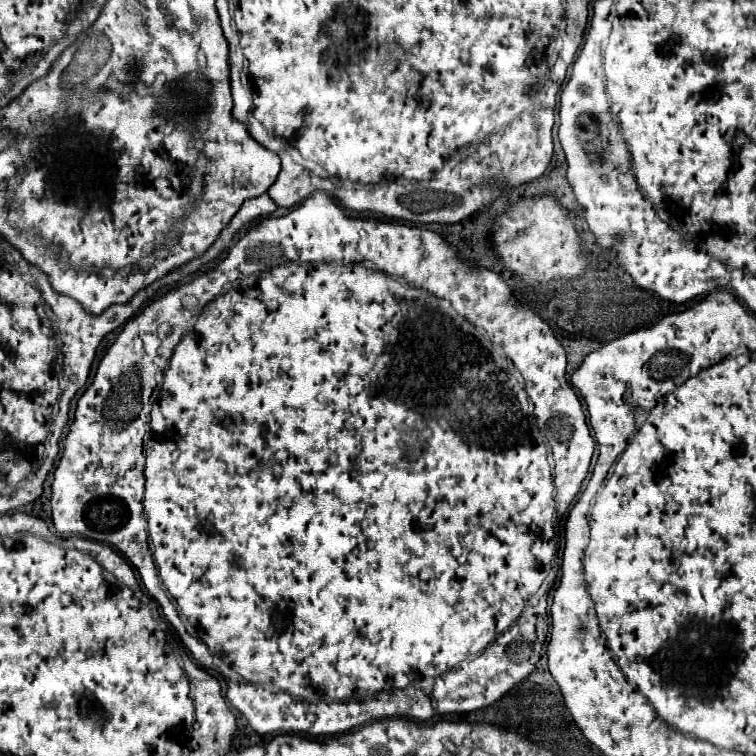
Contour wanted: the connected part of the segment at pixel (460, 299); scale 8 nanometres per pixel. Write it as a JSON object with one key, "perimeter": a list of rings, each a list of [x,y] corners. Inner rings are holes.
{"perimeter":[[[315,192],[315,194],[313,194],[313,196],[311,196],[311,198],[307,198],[307,200],[305,200],[305,202],[303,202],[303,204],[301,204],[301,206],[296,206],[296,207],[295,207],[295,208],[294,208],[294,209],[293,209],[293,210],[291,210],[291,212],[289,212],[289,214],[285,214],[285,216],[279,216],[279,218],[261,218],[261,220],[259,220],[259,222],[255,222],[255,224],[253,224],[253,226],[251,226],[251,228],[249,228],[249,230],[247,230],[247,234],[245,234],[245,236],[243,236],[243,238],[241,238],[241,240],[237,240],[237,242],[235,242],[235,244],[233,244],[233,246],[231,246],[231,248],[229,248],[229,250],[227,250],[227,254],[225,254],[225,256],[223,256],[223,258],[221,258],[221,260],[219,260],[219,262],[217,262],[217,266],[215,266],[215,268],[213,268],[213,270],[207,270],[207,272],[203,272],[203,274],[199,274],[199,276],[195,276],[195,278],[193,278],[193,280],[191,280],[191,282],[187,282],[187,284],[181,284],[181,286],[177,286],[177,288],[173,288],[173,290],[169,290],[169,292],[167,292],[167,294],[163,294],[163,296],[159,296],[159,298],[155,298],[155,300],[151,300],[151,302],[149,302],[149,304],[147,304],[147,306],[145,306],[145,308],[143,308],[143,310],[141,310],[141,312],[139,312],[139,314],[137,314],[137,316],[135,316],[135,318],[131,318],[131,320],[129,320],[129,322],[127,322],[127,324],[125,324],[125,326],[123,326],[123,330],[121,330],[121,334],[119,334],[119,336],[117,336],[117,340],[115,340],[115,342],[113,342],[113,346],[111,346],[111,348],[109,348],[109,350],[107,350],[107,354],[105,354],[105,356],[103,356],[103,360],[101,360],[101,362],[99,362],[99,368],[97,368],[97,372],[95,372],[95,378],[93,378],[93,382],[91,382],[91,386],[89,386],[89,388],[87,388],[87,390],[85,390],[85,392],[83,392],[83,396],[81,396],[81,398],[79,398],[79,402],[77,402],[77,410],[75,410],[75,420],[73,420],[73,424],[71,424],[71,430],[69,430],[69,434],[67,434],[67,440],[65,440],[65,450],[63,450],[63,456],[61,456],[61,460],[59,460],[59,466],[57,466],[57,468],[55,468],[55,474],[53,474],[53,484],[51,484],[51,488],[53,488],[53,496],[51,496],[51,510],[53,510],[53,526],[55,526],[55,530],[57,530],[57,532],[59,532],[59,534],[79,534],[79,536],[83,536],[83,538],[89,538],[89,540],[97,540],[97,542],[103,542],[103,544],[109,544],[109,546],[113,546],[113,548],[115,548],[115,550],[119,550],[119,552],[121,552],[121,554],[123,554],[123,556],[125,556],[125,558],[127,558],[127,560],[129,560],[129,562],[131,562],[131,564],[133,564],[133,566],[135,566],[135,568],[137,568],[137,572],[139,572],[139,576],[141,576],[141,578],[143,578],[143,584],[145,584],[145,588],[147,588],[147,592],[149,592],[149,594],[151,594],[151,596],[153,596],[153,598],[155,598],[155,600],[157,600],[157,604],[159,604],[159,606],[161,606],[161,610],[163,610],[163,614],[165,614],[165,618],[167,618],[167,620],[169,620],[169,622],[171,622],[171,624],[173,624],[173,626],[175,626],[175,630],[177,630],[177,634],[179,634],[179,638],[181,638],[181,642],[183,642],[183,644],[185,644],[185,648],[187,648],[187,650],[189,650],[189,652],[191,652],[191,654],[193,654],[193,658],[195,658],[195,660],[197,660],[197,662],[199,662],[199,664],[201,664],[201,666],[202,666],[202,667],[204,667],[204,668],[211,668],[211,665],[212,665],[212,664],[213,664],[213,660],[214,660],[214,658],[216,658],[216,657],[217,657],[217,658],[219,658],[219,660],[223,660],[223,662],[225,662],[225,664],[227,664],[227,666],[231,666],[231,668],[233,668],[233,670],[235,670],[235,672],[237,672],[237,674],[241,674],[241,676],[243,676],[243,678],[245,678],[245,680],[249,680],[249,682],[253,682],[253,684],[247,684],[247,682],[245,682],[245,700],[231,700],[231,704],[233,704],[233,706],[235,706],[235,708],[237,708],[237,710],[239,710],[239,712],[241,712],[241,714],[243,714],[243,716],[245,716],[245,718],[247,718],[247,720],[249,720],[249,724],[251,724],[251,728],[253,728],[253,730],[255,730],[255,732],[259,732],[259,734],[277,734],[277,732],[295,732],[295,734],[309,734],[309,736],[313,736],[313,738],[317,738],[317,736],[333,736],[333,734],[343,734],[343,732],[351,732],[351,730],[355,730],[355,728],[359,728],[359,726],[363,726],[363,724],[369,724],[369,722],[373,722],[373,720],[383,720],[383,718],[393,718],[393,716],[405,716],[405,718],[415,718],[415,720],[429,720],[429,718],[433,718],[433,716],[443,716],[443,714],[465,714],[465,712],[473,712],[473,710],[481,710],[481,708],[487,708],[487,706],[489,706],[489,704],[493,704],[493,702],[497,702],[497,700],[499,700],[499,698],[501,698],[501,696],[503,696],[503,694],[505,694],[505,692],[509,692],[509,690],[511,690],[511,688],[513,688],[513,686],[515,686],[515,684],[519,684],[519,682],[521,682],[521,680],[523,680],[523,678],[527,678],[527,676],[529,676],[529,674],[531,674],[531,672],[533,672],[533,670],[535,670],[535,666],[537,666],[537,662],[539,662],[539,658],[541,658],[541,648],[543,648],[543,644],[541,644],[541,642],[546,642],[546,640],[547,640],[547,637],[548,637],[548,635],[547,635],[547,634],[548,634],[548,627],[549,627],[549,622],[548,622],[548,620],[547,620],[547,619],[544,619],[544,618],[543,618],[543,617],[542,617],[542,616],[545,616],[545,612],[547,612],[547,610],[545,610],[545,608],[547,608],[547,593],[548,593],[548,592],[549,592],[549,590],[550,590],[550,586],[551,586],[551,585],[550,585],[550,584],[549,584],[549,583],[547,583],[547,584],[546,584],[546,582],[545,582],[545,583],[544,583],[544,586],[543,586],[543,585],[542,585],[542,584],[541,584],[541,582],[544,582],[544,580],[545,580],[545,576],[547,576],[547,572],[548,572],[548,574],[549,574],[549,573],[551,573],[551,572],[557,572],[557,571],[558,571],[558,569],[556,569],[556,568],[551,568],[551,556],[555,556],[555,552],[557,552],[557,549],[558,549],[558,548],[557,548],[557,536],[558,536],[558,538],[559,538],[559,535],[561,535],[561,533],[560,533],[560,532],[558,532],[558,531],[561,531],[561,530],[562,530],[562,529],[561,529],[561,527],[559,527],[559,526],[558,526],[558,524],[557,524],[557,522],[556,522],[556,521],[557,521],[557,520],[559,520],[559,519],[560,519],[560,517],[562,517],[562,515],[559,515],[559,514],[558,514],[558,512],[557,512],[557,510],[555,510],[555,508],[556,508],[556,503],[555,503],[555,500],[557,500],[557,504],[559,504],[559,512],[563,512],[563,514],[565,514],[565,512],[567,512],[567,510],[569,510],[569,508],[571,508],[571,504],[573,504],[573,500],[575,500],[575,496],[577,496],[577,494],[579,494],[579,490],[581,490],[581,484],[583,484],[583,480],[585,480],[585,476],[587,476],[587,468],[589,468],[589,462],[591,462],[591,456],[593,456],[593,450],[595,450],[595,440],[593,440],[593,438],[591,438],[591,436],[589,436],[589,428],[587,428],[587,424],[585,424],[585,414],[583,414],[583,410],[581,410],[581,402],[579,402],[579,398],[577,398],[577,394],[575,394],[575,390],[573,390],[573,388],[571,388],[571,386],[569,386],[569,384],[567,384],[567,380],[565,380],[565,366],[567,366],[567,360],[565,360],[565,350],[563,350],[563,346],[561,346],[561,344],[559,344],[559,340],[557,340],[557,338],[555,338],[555,336],[553,336],[553,332],[551,332],[551,328],[549,328],[549,324],[547,324],[547,322],[545,322],[545,320],[543,320],[543,318],[541,318],[541,316],[537,316],[537,314],[535,314],[535,312],[533,312],[533,310],[531,310],[531,308],[529,308],[529,306],[523,306],[523,304],[521,304],[521,302],[519,302],[519,300],[517,300],[517,298],[515,298],[515,296],[513,296],[513,290],[511,290],[511,288],[509,288],[509,286],[507,286],[507,282],[505,282],[505,280],[503,280],[503,278],[501,278],[501,276],[499,276],[499,274],[497,274],[497,272],[493,272],[493,270],[487,270],[487,268],[481,268],[481,266],[471,266],[471,264],[467,264],[467,262],[465,262],[465,258],[461,258],[461,254],[459,254],[459,250],[457,250],[457,248],[455,248],[455,246],[451,246],[451,244],[449,244],[449,242],[447,242],[447,240],[445,240],[445,238],[443,238],[443,236],[441,236],[441,234],[437,234],[437,232],[431,232],[431,230],[425,230],[425,228],[415,228],[415,226],[405,226],[405,224],[397,224],[397,222],[387,222],[387,220],[375,220],[375,218],[365,218],[365,216],[361,216],[361,218],[355,218],[355,216],[349,216],[349,212],[347,212],[347,210],[345,210],[345,208],[341,208],[341,204],[337,204],[337,200],[335,200],[335,198],[333,198],[333,196],[329,196],[329,194],[325,194],[325,192]],[[335,260],[345,260],[345,262],[347,262],[347,264],[303,264],[303,266],[301,266],[301,264],[289,264],[289,262],[335,262]],[[361,264],[371,264],[371,266],[373,266],[373,268],[377,268],[377,270],[381,270],[381,272],[371,272],[371,270],[369,270],[369,268],[365,268],[365,266],[361,266]],[[383,272],[385,272],[385,274],[389,274],[389,276],[391,276],[391,277],[394,277],[394,279],[395,279],[395,278],[399,278],[399,277],[401,277],[401,278],[402,278],[402,284],[401,284],[401,282],[397,282],[397,280],[393,280],[393,278],[389,278],[389,276],[383,276]],[[233,280],[237,280],[237,282],[235,282],[235,284],[233,284],[233,286],[231,286],[231,288],[229,288],[229,290],[227,290],[227,292],[223,292],[223,288],[225,288],[225,284],[227,284],[227,282],[233,282]],[[191,316],[195,316],[195,318],[197,318],[197,322],[195,322],[195,326],[193,326],[193,330],[189,330],[189,332],[187,332],[187,320],[191,320]],[[505,354],[507,354],[507,358],[511,358],[511,360],[513,360],[513,364],[515,364],[515,366],[517,366],[517,370],[519,370],[519,372],[521,372],[521,376],[523,376],[523,378],[521,378],[521,376],[519,376],[519,374],[515,374],[515,370],[513,370],[513,364],[511,364],[511,360],[507,360],[507,358],[505,358]],[[471,654],[479,654],[479,656],[477,656],[477,658],[475,658],[475,660],[471,660],[471,662],[465,662],[465,664],[461,664],[461,666],[459,666],[459,668],[457,668],[457,670],[451,670],[451,672],[447,672],[447,670],[449,670],[449,668],[453,668],[453,666],[455,666],[455,664],[459,664],[459,662],[461,662],[461,660],[465,660],[465,658],[467,658],[467,656],[471,656]],[[363,658],[387,658],[387,662],[373,662],[373,660],[367,660],[367,662],[363,662]],[[421,678],[435,678],[435,684],[433,684],[433,688],[431,688],[431,690],[417,690],[417,688],[411,688],[411,686],[409,686],[409,684],[413,684],[413,682],[417,682],[417,680],[421,680]],[[307,700],[347,700],[347,702],[331,702],[331,704],[327,704],[327,702],[307,702]]]}

